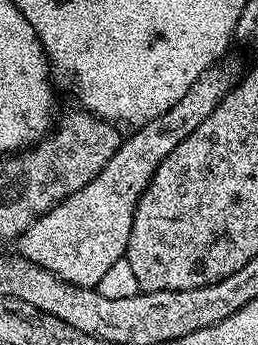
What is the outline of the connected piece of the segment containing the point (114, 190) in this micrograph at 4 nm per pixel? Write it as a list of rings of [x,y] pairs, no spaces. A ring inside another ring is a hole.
[[[222,61],[207,68],[180,102],[174,103],[163,115],[147,121],[132,137],[125,138],[91,183],[38,217],[17,240],[19,254],[52,271],[62,281],[95,288],[112,264],[125,256],[135,207],[160,163],[212,115],[239,79],[240,72],[232,63]]]

